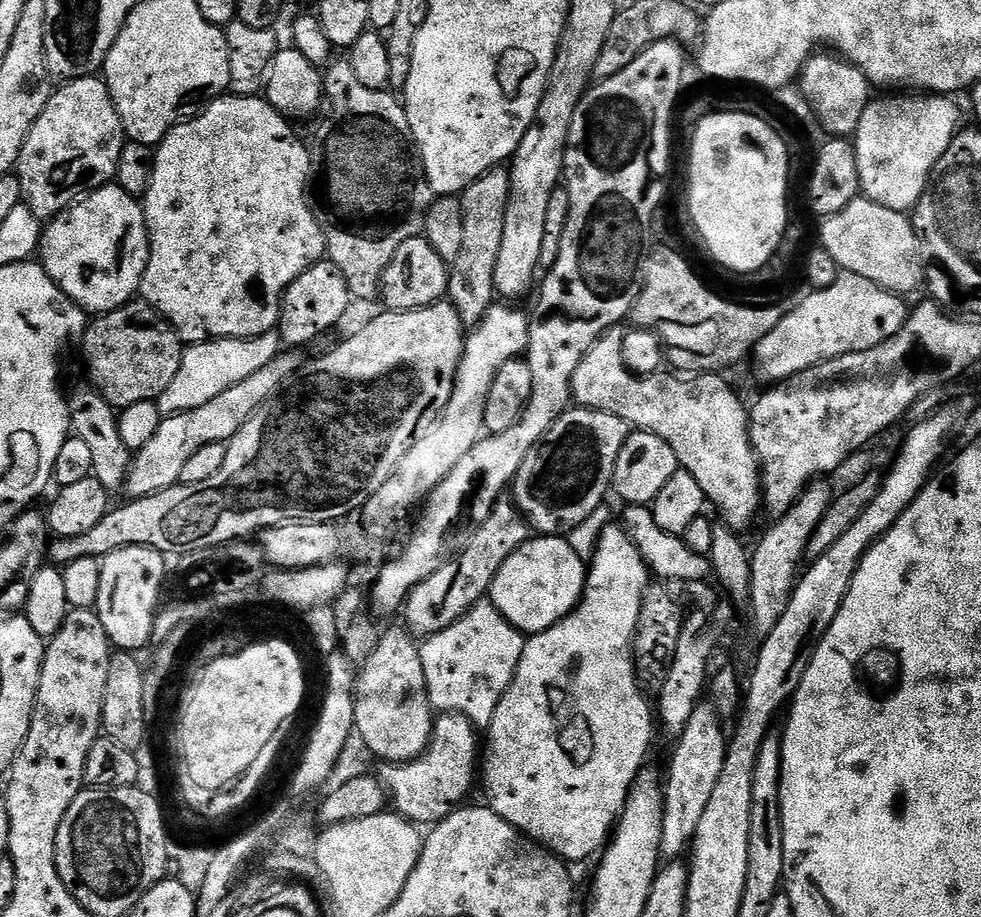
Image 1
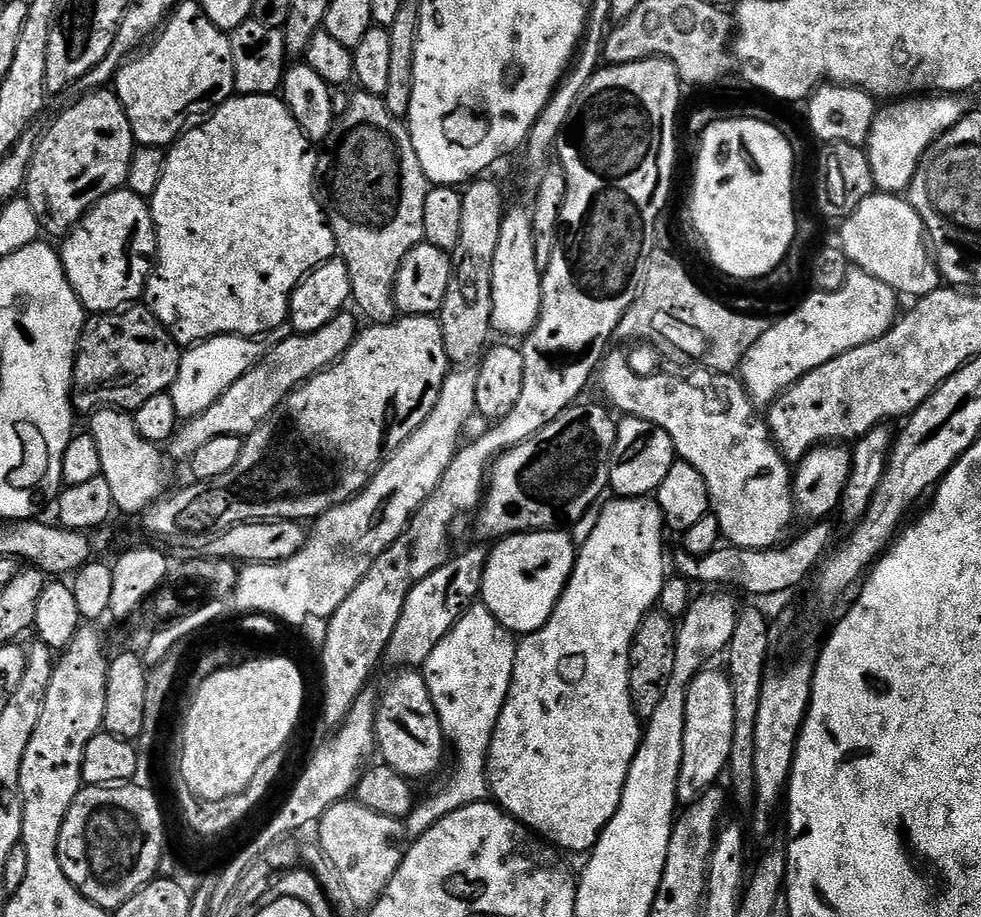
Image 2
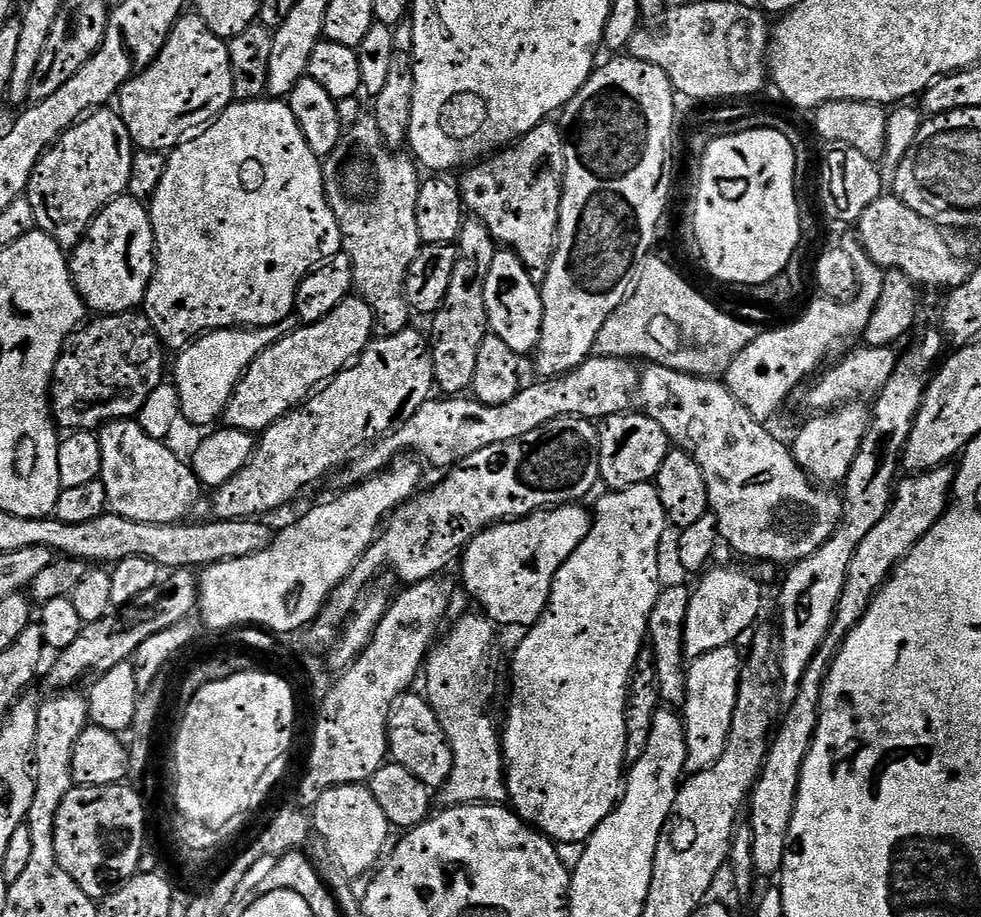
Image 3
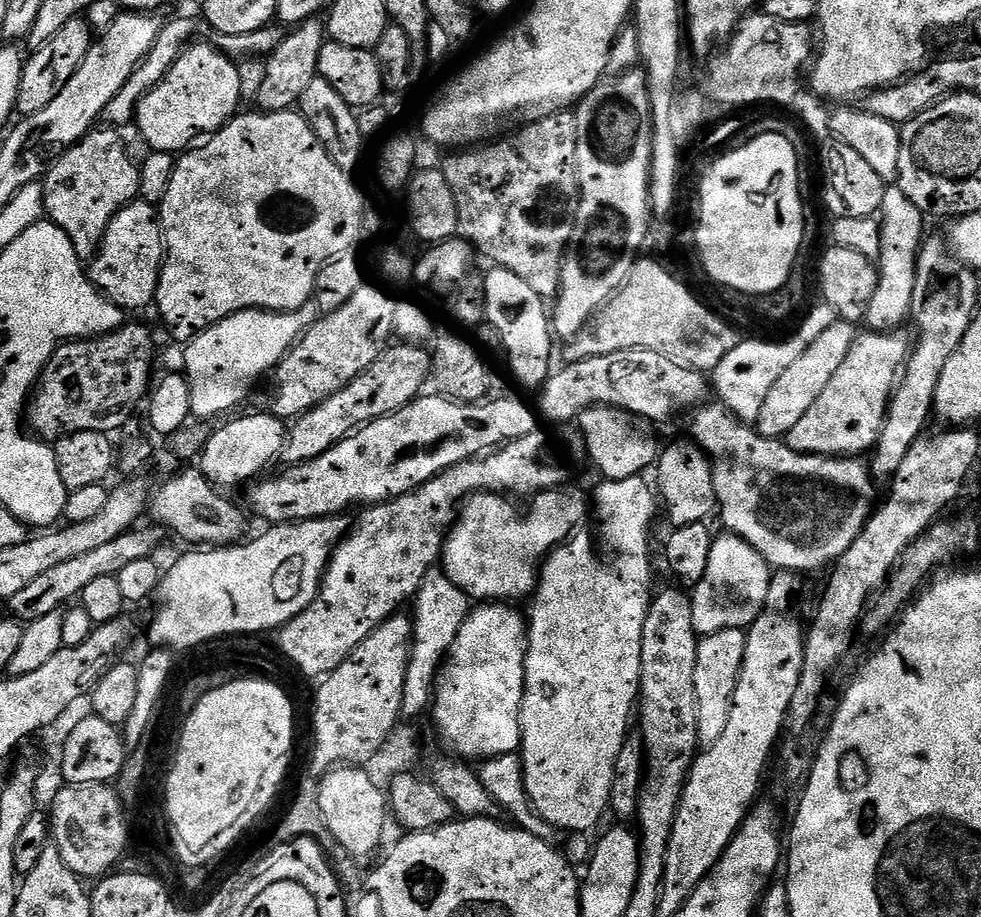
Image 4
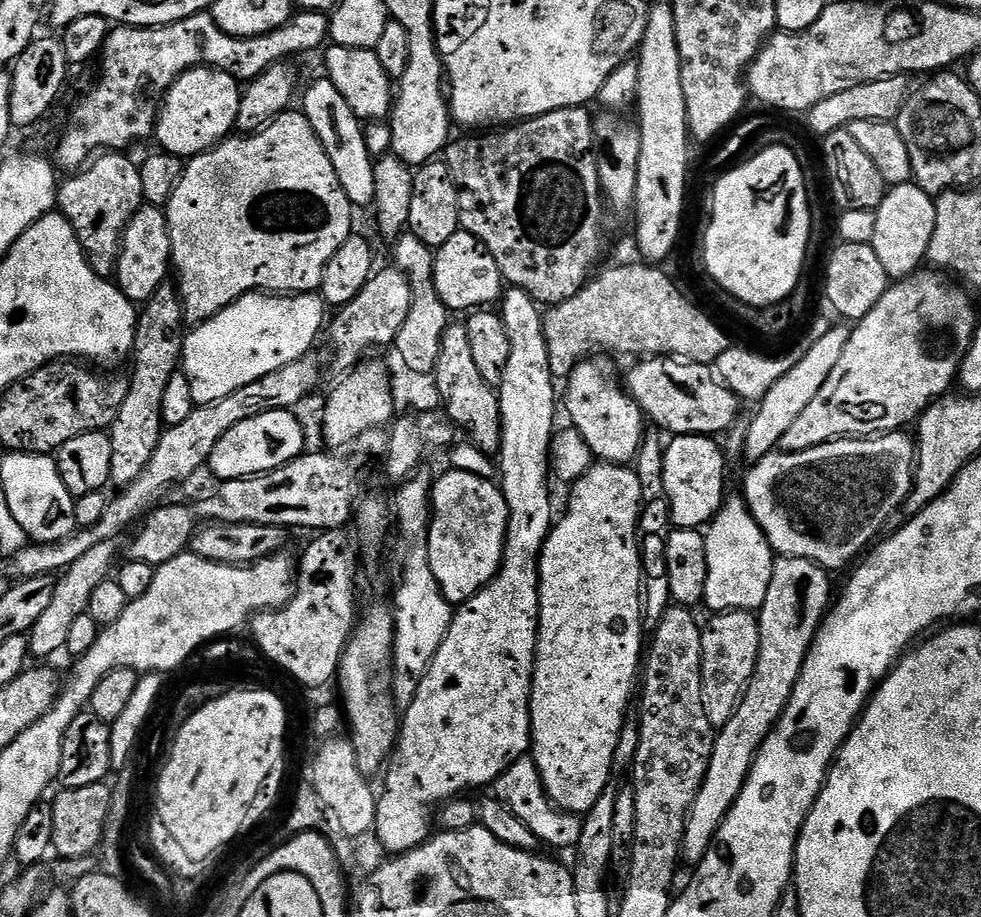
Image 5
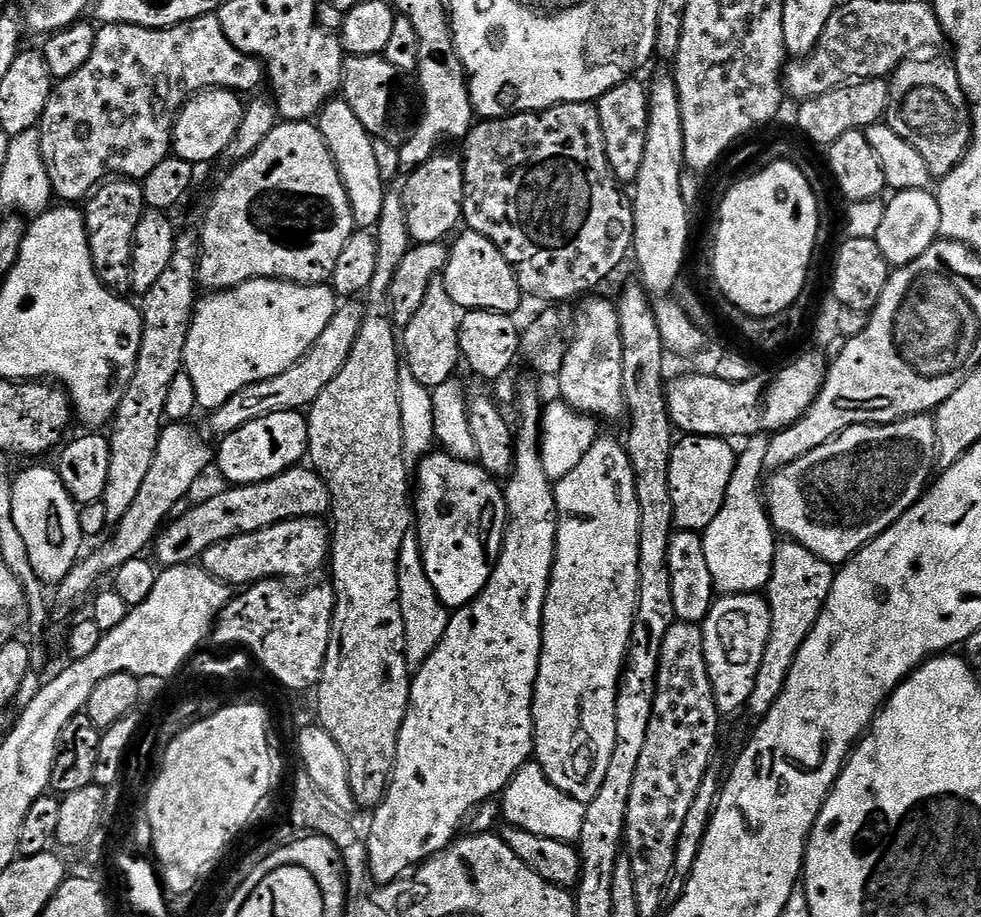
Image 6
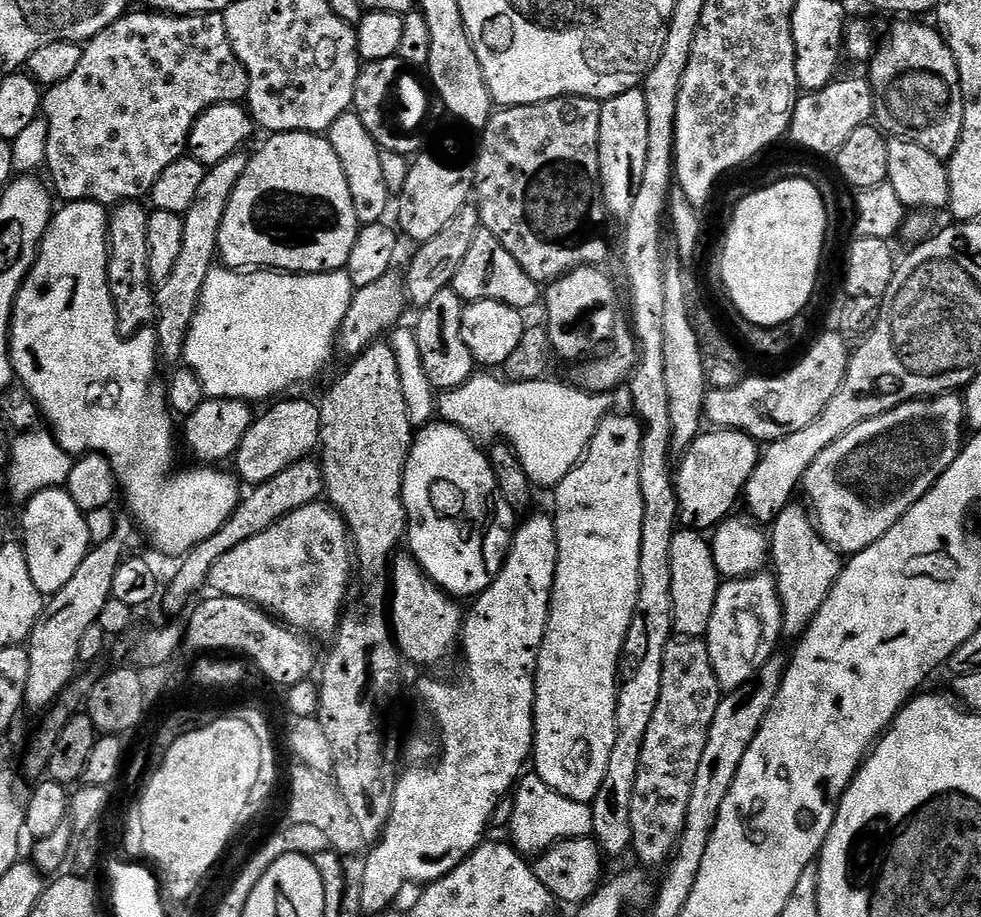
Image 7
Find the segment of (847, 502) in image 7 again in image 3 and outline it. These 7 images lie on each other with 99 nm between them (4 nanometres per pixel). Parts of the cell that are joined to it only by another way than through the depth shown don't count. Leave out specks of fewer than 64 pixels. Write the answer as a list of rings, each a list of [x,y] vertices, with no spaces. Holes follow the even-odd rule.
[[[648,366],[645,372],[638,380],[638,397],[644,403],[642,408],[643,415],[649,416],[654,422],[658,422],[658,426],[662,426],[662,430],[666,430],[669,441],[679,451],[685,452],[690,458],[694,458],[694,462],[698,462],[698,466],[702,470],[702,478],[708,487],[708,503],[710,505],[711,515],[716,517],[718,526],[720,527],[721,541],[726,545],[729,544],[736,552],[741,552],[744,556],[749,556],[752,562],[771,562],[777,566],[791,566],[797,560],[813,556],[824,543],[834,534],[836,527],[840,525],[840,519],[844,513],[844,501],[839,495],[836,496],[835,491],[829,490],[824,486],[817,486],[798,466],[798,462],[792,457],[791,447],[787,443],[783,444],[776,436],[771,436],[767,432],[765,425],[755,418],[746,410],[746,406],[742,406],[742,402],[738,402],[738,398],[734,398],[734,394],[730,394],[728,385],[720,378],[705,378],[702,376],[691,376],[685,372],[675,372],[669,368],[659,366]]]

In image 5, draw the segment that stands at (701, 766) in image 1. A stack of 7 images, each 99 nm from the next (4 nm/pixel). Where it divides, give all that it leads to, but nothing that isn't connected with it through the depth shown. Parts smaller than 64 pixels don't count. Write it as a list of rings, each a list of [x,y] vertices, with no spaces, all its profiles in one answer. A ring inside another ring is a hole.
[[[721,612],[711,617],[712,625],[703,629],[702,638],[702,696],[706,706],[706,716],[710,718],[713,728],[719,730],[734,714],[734,710],[744,697],[750,678],[758,662],[760,649],[760,621],[750,612]]]

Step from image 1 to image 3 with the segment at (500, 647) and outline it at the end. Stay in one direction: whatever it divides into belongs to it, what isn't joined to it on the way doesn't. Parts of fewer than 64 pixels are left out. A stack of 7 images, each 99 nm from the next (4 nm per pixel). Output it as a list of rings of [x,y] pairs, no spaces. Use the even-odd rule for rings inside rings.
[[[465,614],[452,626],[448,637],[444,641],[441,639],[429,651],[422,669],[422,684],[424,680],[425,688],[423,691],[452,751],[450,778],[446,778],[446,782],[438,790],[438,800],[439,803],[441,800],[444,808],[459,808],[462,804],[504,806],[509,803],[509,798],[508,777],[502,755],[502,736],[498,731],[497,721],[495,724],[484,709],[484,703],[488,700],[484,679],[488,676],[492,643],[496,640],[498,628],[483,614]]]

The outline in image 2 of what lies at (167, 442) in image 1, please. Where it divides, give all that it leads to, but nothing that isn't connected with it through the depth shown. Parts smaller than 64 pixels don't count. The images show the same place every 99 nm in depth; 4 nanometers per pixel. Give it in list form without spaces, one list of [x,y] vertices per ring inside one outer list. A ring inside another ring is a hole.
[[[348,310],[340,312],[317,332],[288,334],[285,340],[278,341],[265,356],[263,353],[250,371],[242,374],[242,378],[238,378],[238,382],[234,382],[234,386],[230,386],[230,390],[226,390],[226,394],[222,394],[218,402],[214,402],[214,406],[202,410],[202,414],[187,417],[177,427],[170,441],[173,458],[191,461],[192,456],[198,454],[198,450],[202,450],[206,442],[210,442],[210,438],[248,436],[293,390],[317,372],[323,372],[342,359],[358,335],[357,317],[352,317],[350,313]]]

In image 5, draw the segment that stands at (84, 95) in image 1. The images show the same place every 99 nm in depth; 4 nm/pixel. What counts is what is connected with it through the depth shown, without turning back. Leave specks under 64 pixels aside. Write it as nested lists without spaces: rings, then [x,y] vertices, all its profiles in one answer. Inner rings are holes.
[[[108,150],[97,155],[83,170],[69,175],[59,185],[56,203],[61,216],[74,226],[74,234],[94,270],[104,280],[116,275],[124,232],[139,208],[145,207],[142,178],[137,161],[127,160],[127,155]]]

